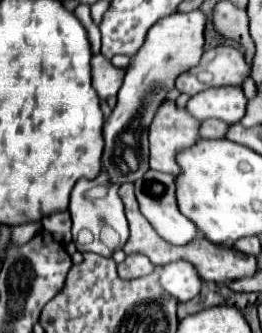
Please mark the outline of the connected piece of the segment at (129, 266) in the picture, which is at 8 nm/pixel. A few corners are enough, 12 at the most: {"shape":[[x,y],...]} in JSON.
{"shape":[[141,253],[127,255],[117,265],[123,279],[145,277],[155,271]]}

